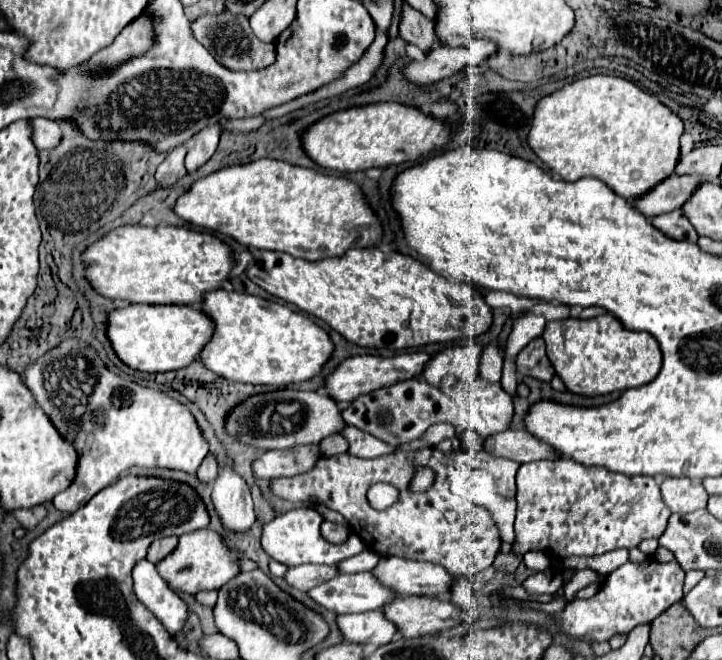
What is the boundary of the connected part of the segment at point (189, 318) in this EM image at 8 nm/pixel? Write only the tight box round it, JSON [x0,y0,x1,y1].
[108,304,214,372]

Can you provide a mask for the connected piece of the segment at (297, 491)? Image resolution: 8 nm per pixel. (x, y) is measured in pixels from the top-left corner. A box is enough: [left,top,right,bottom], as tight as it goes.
[272,431,520,578]

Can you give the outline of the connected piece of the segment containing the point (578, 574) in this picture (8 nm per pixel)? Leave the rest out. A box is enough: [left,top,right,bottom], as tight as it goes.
[564,570,600,602]

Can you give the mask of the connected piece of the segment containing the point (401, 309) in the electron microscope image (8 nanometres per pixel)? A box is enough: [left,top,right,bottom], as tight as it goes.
[246,248,492,350]

